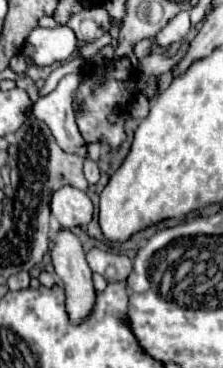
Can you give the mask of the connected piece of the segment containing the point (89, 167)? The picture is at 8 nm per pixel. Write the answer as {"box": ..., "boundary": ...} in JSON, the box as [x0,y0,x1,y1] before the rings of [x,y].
{"box":[32,73,100,185],"boundary":[[[78,73],[66,75],[50,95],[34,103],[32,113],[34,117],[42,117],[42,121],[50,127],[62,151],[84,157],[85,178],[90,185],[94,185],[100,179],[100,171],[98,171],[98,165],[88,159],[86,143],[78,133],[78,127],[74,123],[74,113],[72,113],[72,95],[74,95],[74,89],[78,87],[78,81],[80,81]]]}

